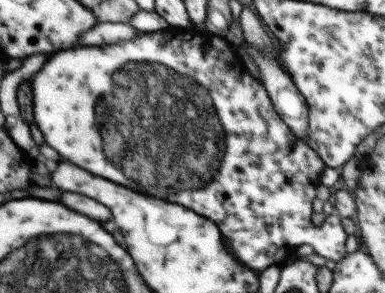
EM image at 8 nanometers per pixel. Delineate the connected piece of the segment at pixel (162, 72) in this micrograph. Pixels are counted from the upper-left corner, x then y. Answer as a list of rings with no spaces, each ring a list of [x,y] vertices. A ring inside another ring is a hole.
[[[169,27],[167,30],[142,32],[135,39],[126,39],[111,45],[78,45],[73,49],[54,52],[51,57],[46,59],[41,66],[41,71],[32,77],[31,87],[34,123],[43,131],[45,143],[51,145],[61,157],[79,165],[81,169],[87,169],[93,175],[105,177],[105,179],[119,183],[119,185],[125,185],[129,189],[137,189],[137,193],[143,193],[143,195],[161,197],[169,203],[179,203],[179,205],[184,205],[187,209],[191,209],[202,217],[213,221],[213,223],[217,223],[223,239],[228,239],[227,241],[231,243],[236,257],[249,268],[262,272],[271,265],[282,266],[289,255],[297,254],[296,251],[300,245],[310,245],[315,253],[335,262],[346,256],[345,241],[347,241],[348,235],[345,233],[341,225],[341,218],[338,215],[327,216],[320,227],[313,225],[314,211],[311,205],[316,198],[317,187],[321,184],[320,178],[326,165],[315,150],[305,141],[301,141],[288,128],[282,117],[279,117],[262,82],[252,76],[244,67],[236,48],[225,37],[215,36],[207,31],[197,31],[195,27]],[[111,115],[113,117],[125,115],[125,125],[121,125],[121,129],[117,129],[117,125],[105,125],[105,119],[107,117],[111,119]]]

